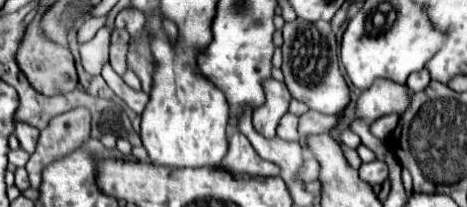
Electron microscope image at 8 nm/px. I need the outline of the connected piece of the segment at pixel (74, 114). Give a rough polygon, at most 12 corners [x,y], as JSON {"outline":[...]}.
{"outline":[[74,108],[54,116],[26,170],[40,186],[46,164],[90,138],[92,114]]}

